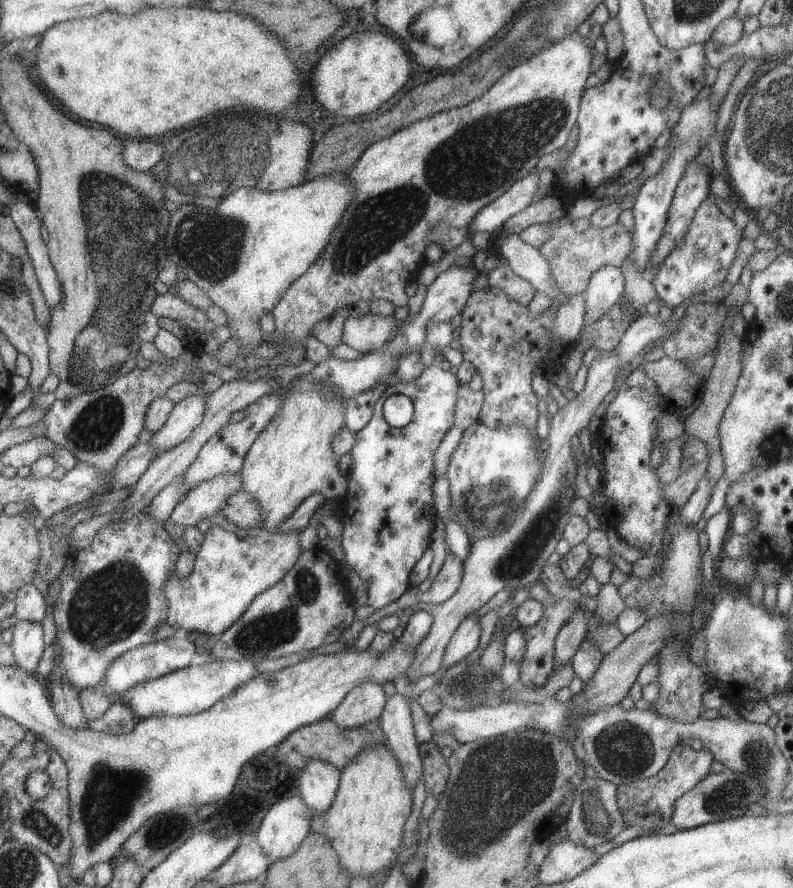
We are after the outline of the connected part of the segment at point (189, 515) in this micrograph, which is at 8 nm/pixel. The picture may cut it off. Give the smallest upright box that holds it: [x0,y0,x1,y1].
[168,473,241,528]

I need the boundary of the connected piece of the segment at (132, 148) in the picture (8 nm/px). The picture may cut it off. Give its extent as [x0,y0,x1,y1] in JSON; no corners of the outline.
[122,139,163,170]

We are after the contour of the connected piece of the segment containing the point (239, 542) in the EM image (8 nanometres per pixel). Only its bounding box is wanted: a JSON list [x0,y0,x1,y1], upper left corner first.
[163,525,302,634]

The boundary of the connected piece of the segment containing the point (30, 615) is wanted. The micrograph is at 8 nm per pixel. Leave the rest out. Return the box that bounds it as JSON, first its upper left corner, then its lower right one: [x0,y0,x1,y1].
[14,583,48,622]

